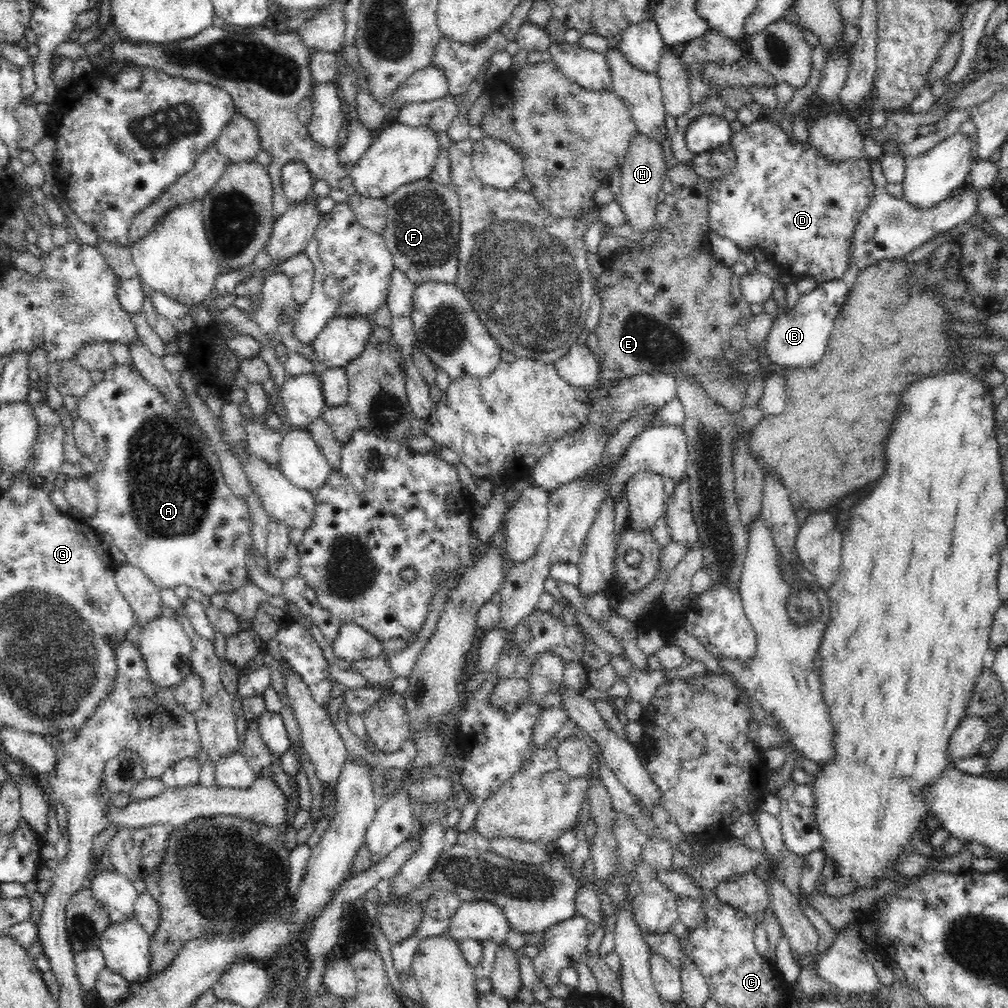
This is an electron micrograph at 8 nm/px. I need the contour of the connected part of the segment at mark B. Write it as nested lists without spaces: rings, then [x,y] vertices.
[[[842,279],[819,283],[811,292],[799,295],[796,306],[791,311],[779,311],[761,347],[762,358],[767,364],[796,369],[808,368],[820,362],[826,352],[835,318],[843,307],[849,290]]]

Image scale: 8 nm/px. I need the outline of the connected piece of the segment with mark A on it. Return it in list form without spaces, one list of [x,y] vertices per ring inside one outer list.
[[[118,363],[107,368],[100,384],[92,386],[86,396],[79,399],[76,411],[79,417],[90,424],[94,439],[96,439],[96,450],[94,450],[94,454],[90,458],[96,467],[93,476],[96,479],[96,484],[98,484],[98,491],[95,492],[97,496],[96,514],[93,517],[84,517],[82,520],[94,529],[96,535],[102,536],[105,533],[112,535],[112,545],[116,545],[122,550],[128,563],[142,569],[144,574],[152,580],[154,586],[158,587],[160,591],[163,588],[174,589],[180,584],[185,584],[189,588],[197,588],[206,596],[218,593],[233,593],[249,580],[246,569],[246,554],[248,554],[248,546],[253,544],[253,523],[252,518],[250,518],[248,503],[246,499],[235,496],[234,492],[226,484],[226,478],[222,474],[216,450],[210,444],[205,432],[199,426],[191,424],[189,418],[181,416],[181,412],[177,408],[168,403],[160,390],[146,383],[146,379],[140,375],[138,369],[132,369],[130,365]]]

